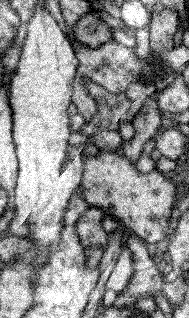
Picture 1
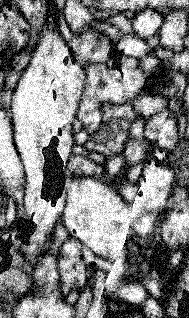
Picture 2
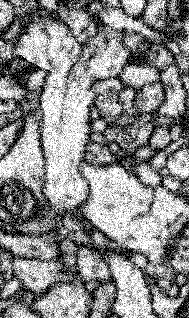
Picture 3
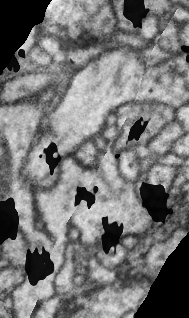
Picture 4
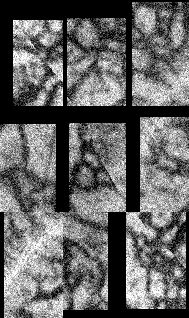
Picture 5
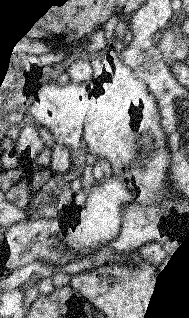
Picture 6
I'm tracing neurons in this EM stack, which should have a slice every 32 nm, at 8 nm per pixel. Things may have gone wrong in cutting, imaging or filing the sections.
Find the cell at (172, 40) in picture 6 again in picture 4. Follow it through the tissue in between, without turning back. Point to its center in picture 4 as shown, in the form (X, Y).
(14, 250)

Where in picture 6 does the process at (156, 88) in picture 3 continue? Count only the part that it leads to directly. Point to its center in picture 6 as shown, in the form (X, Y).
(8, 178)

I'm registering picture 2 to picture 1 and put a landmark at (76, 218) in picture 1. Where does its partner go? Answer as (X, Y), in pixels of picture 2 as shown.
(60, 246)

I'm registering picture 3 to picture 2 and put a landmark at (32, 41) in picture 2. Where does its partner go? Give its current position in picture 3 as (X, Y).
(16, 17)

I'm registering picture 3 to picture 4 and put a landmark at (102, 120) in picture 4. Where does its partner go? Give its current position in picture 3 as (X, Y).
(86, 117)

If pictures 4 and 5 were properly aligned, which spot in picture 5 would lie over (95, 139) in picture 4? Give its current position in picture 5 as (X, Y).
(86, 162)

